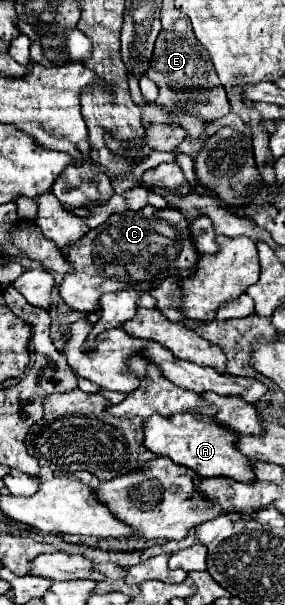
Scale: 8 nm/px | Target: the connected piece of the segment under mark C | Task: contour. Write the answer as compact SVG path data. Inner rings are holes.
M150 205L142 207L140 211L126 211L126 213L110 215L108 221L104 221L100 227L90 229L76 245L70 245L64 255L74 271L64 275L64 281L58 287L58 291L68 307L82 311L82 313L98 311L98 307L100 307L98 299L102 293L124 291L124 289L150 291L170 275L190 277L194 273L196 261L200 257L196 253L196 249L192 249L192 243L188 241L188 219L174 207L154 209Z

